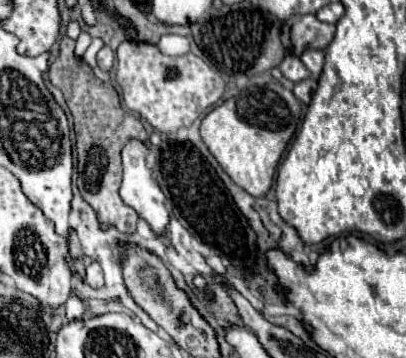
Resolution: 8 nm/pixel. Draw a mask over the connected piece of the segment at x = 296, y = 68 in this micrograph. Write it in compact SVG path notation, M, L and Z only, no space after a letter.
M286 53L286 57L282 59L280 69L282 69L284 77L288 77L288 79L294 81L294 83L310 77L310 71L306 69L306 65L302 65L300 57L294 57L294 55L290 55L290 53Z

